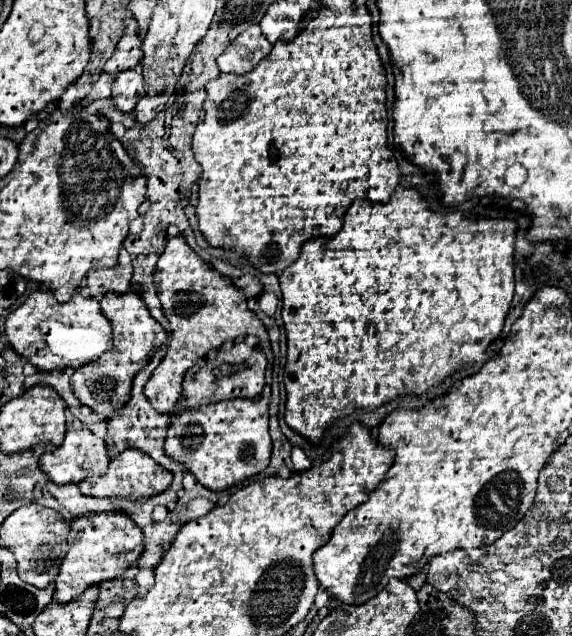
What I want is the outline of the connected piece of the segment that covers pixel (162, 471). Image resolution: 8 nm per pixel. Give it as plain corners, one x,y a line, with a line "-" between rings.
128,448
122,454
118,454
116,458
110,460
110,468
104,476
96,476
96,478
86,478
82,480
80,492
88,494
88,496
128,496
128,498
146,498
152,494
158,494
162,490
166,490
172,484
172,472
166,470
164,466
156,464
146,452
138,450
138,448

